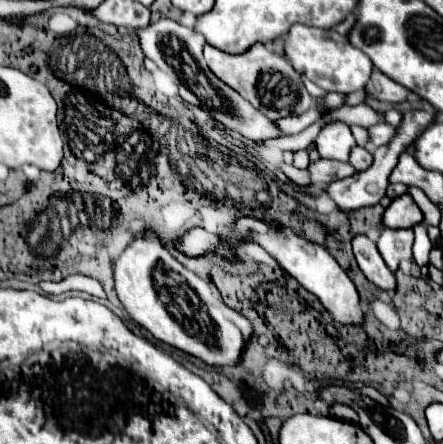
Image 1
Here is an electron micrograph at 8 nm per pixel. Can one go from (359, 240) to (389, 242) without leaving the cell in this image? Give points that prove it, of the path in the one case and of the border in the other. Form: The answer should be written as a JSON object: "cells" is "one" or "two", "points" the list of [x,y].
{"cells":"two","points":[[376,239],[378,251],[380,252],[382,259],[386,262],[388,269],[394,272]]}

